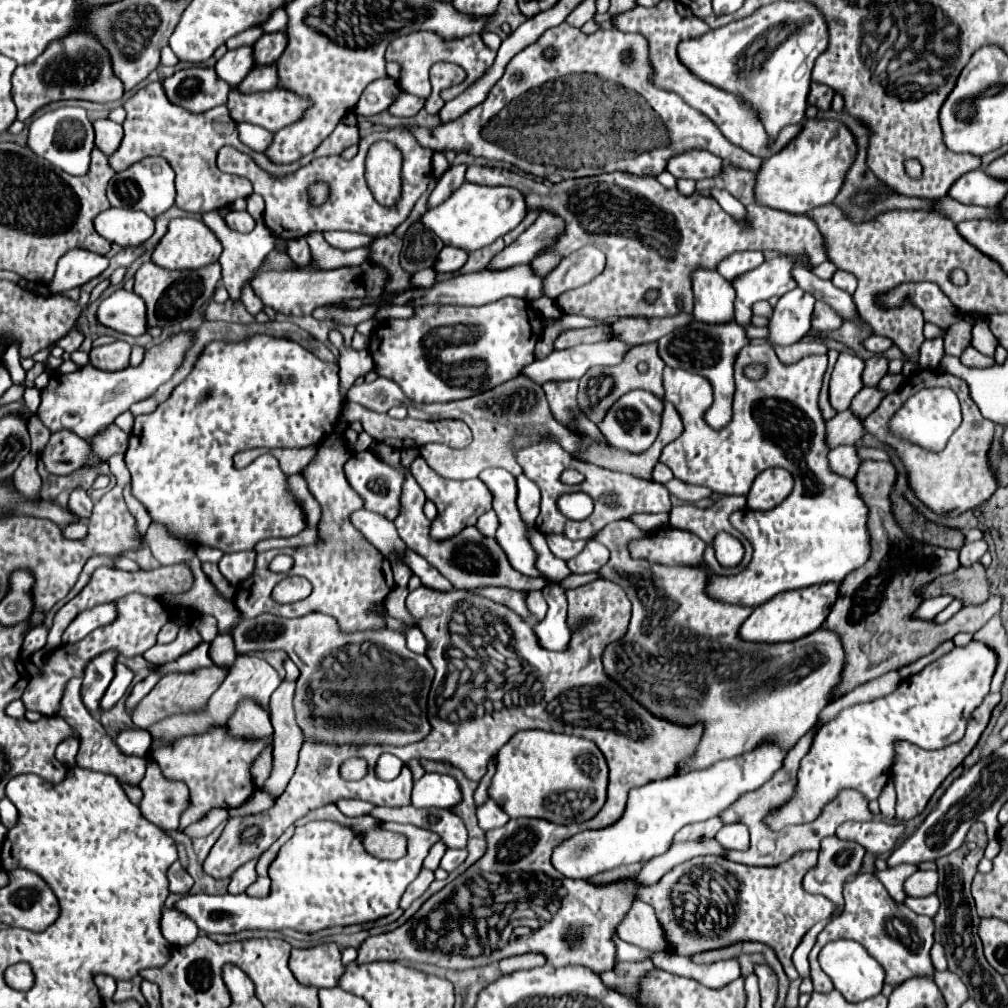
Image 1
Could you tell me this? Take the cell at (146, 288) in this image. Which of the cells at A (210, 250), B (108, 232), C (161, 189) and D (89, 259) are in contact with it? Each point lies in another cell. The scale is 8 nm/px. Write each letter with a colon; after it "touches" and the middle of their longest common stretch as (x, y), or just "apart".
A: touches (184, 268)
B: apart
C: apart
D: apart

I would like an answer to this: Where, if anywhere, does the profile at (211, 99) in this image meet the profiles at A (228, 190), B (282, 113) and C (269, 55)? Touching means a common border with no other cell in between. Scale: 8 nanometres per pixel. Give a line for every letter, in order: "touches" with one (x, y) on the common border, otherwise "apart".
A: touches (182, 106)
B: touches (227, 96)
C: apart

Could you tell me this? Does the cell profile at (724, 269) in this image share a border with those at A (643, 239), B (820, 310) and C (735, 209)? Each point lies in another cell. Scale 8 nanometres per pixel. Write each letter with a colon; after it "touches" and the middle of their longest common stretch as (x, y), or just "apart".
A: touches (736, 252)
B: apart
C: apart

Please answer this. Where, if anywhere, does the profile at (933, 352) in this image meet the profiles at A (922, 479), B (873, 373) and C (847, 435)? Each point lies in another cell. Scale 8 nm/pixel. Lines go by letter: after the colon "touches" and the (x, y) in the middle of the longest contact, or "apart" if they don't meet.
A: touches (928, 368)
B: apart
C: apart

